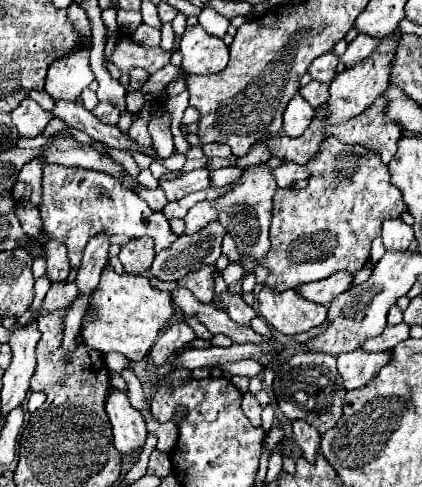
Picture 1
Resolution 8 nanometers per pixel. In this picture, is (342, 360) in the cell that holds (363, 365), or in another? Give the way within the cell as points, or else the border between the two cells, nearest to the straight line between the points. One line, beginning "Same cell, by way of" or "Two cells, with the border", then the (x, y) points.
Same cell, by way of (353, 361)

